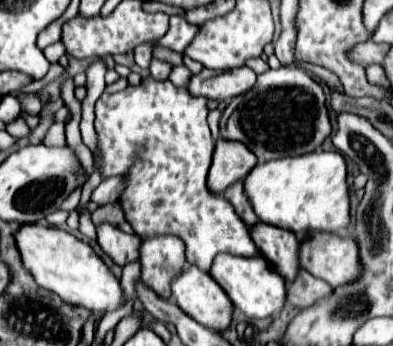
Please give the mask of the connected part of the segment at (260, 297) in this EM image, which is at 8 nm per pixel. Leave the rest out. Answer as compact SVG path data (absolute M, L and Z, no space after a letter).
M228 253L218 255L214 259L210 275L226 291L232 305L238 307L248 319L270 319L284 309L286 281L280 273L274 271L274 267L262 255L252 257L252 259L234 257L234 255L228 255Z

